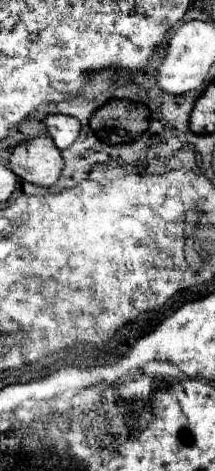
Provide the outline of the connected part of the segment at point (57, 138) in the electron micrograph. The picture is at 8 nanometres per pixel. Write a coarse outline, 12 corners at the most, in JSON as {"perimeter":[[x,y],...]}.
{"perimeter":[[65,114],[47,116],[45,126],[59,150],[79,136],[79,120]]}

